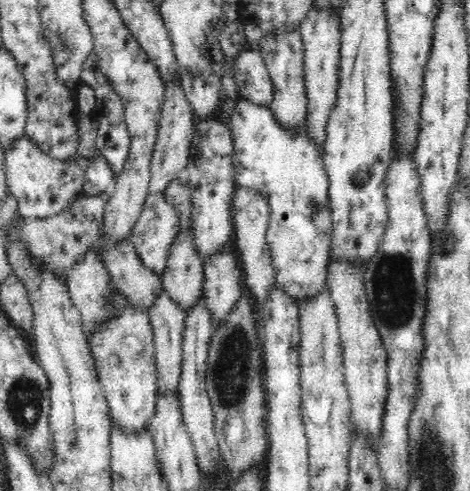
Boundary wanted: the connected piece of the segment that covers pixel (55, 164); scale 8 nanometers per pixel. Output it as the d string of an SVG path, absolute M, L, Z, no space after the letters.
M26 135L18 138L12 148L5 152L7 190L17 200L17 213L24 219L52 218L68 211L79 197L84 197L82 185L85 183L84 165L67 162L46 155Z

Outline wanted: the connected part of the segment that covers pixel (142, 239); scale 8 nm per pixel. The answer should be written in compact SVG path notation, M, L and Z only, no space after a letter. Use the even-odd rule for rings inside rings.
M149 193L143 206L140 217L132 227L129 239L144 266L152 269L158 276L162 276L166 268L170 245L179 232L180 215L174 209L174 205L170 204L162 193Z

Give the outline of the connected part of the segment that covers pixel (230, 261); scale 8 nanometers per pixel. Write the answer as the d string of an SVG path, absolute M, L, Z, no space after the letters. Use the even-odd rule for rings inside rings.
M225 242L219 253L211 254L203 263L203 296L210 309L212 332L218 325L226 324L225 316L242 296L244 284L238 260L232 254L232 242Z

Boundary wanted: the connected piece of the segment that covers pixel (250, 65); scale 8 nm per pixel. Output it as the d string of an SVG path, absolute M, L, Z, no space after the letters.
M244 49L234 59L233 80L237 95L256 105L270 106L274 100L274 83L258 50Z

